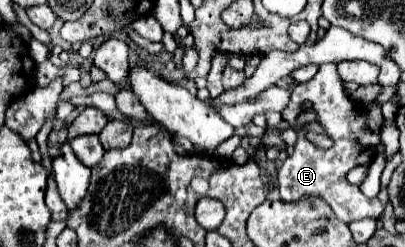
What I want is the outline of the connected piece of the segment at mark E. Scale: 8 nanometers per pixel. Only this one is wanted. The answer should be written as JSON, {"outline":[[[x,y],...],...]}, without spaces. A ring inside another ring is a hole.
{"outline":[[[334,63],[320,65],[314,79],[294,87],[290,105],[282,111],[284,121],[288,121],[290,125],[296,121],[302,101],[310,101],[314,105],[314,111],[318,113],[318,121],[324,125],[324,129],[330,135],[330,139],[334,141],[334,145],[330,149],[320,151],[310,141],[306,141],[306,137],[300,133],[294,153],[278,169],[278,189],[280,189],[282,201],[300,201],[300,197],[320,197],[322,201],[326,201],[332,207],[336,217],[344,223],[364,219],[366,215],[374,217],[374,219],[380,217],[384,207],[378,201],[378,197],[368,199],[362,195],[362,191],[358,187],[354,187],[346,181],[346,173],[350,171],[350,167],[364,165],[374,159],[376,147],[380,143],[380,135],[372,135],[366,129],[364,111],[358,111],[354,107],[354,103],[344,95],[344,81],[340,81],[340,75],[336,73]],[[366,201],[370,201],[368,211],[366,211]]]}

